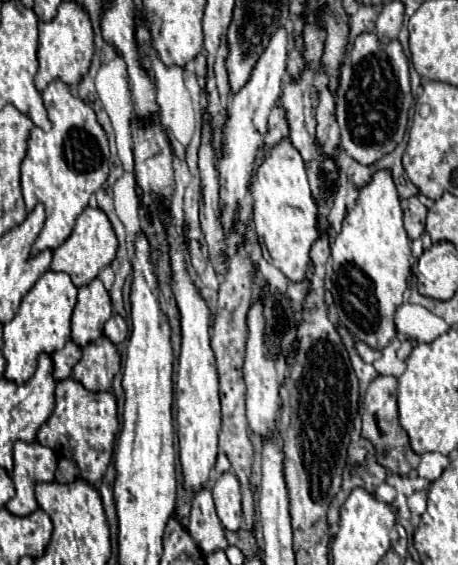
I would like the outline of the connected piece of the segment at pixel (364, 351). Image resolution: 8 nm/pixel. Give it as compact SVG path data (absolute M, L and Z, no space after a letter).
M359 341L355 343L355 349L359 356L367 363L373 363L376 359L381 357L382 351L372 350L368 345Z

